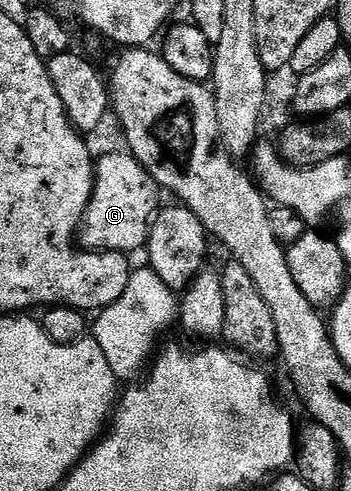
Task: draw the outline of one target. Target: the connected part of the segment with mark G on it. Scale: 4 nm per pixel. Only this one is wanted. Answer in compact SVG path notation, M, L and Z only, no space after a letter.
M128 151L122 153L105 153L95 161L93 179L93 197L89 200L87 211L81 220L79 245L85 251L104 251L107 253L124 253L133 255L136 249L144 250L149 240L149 227L158 212L157 193L159 186L154 183L144 167Z

